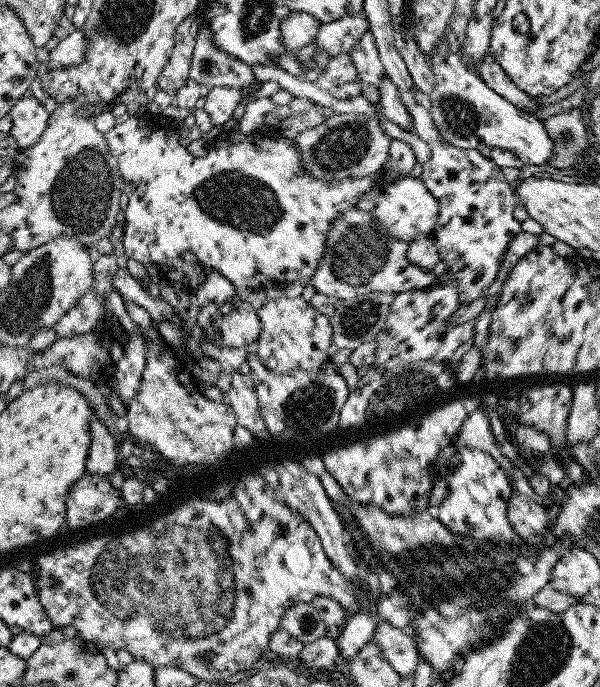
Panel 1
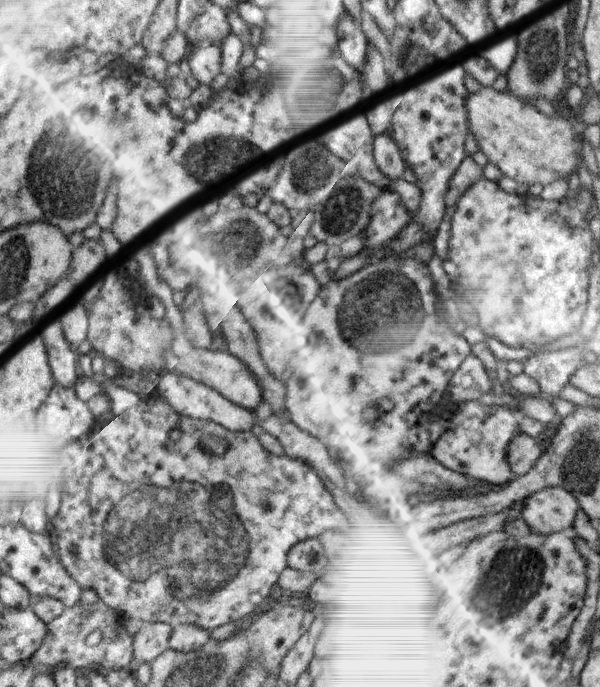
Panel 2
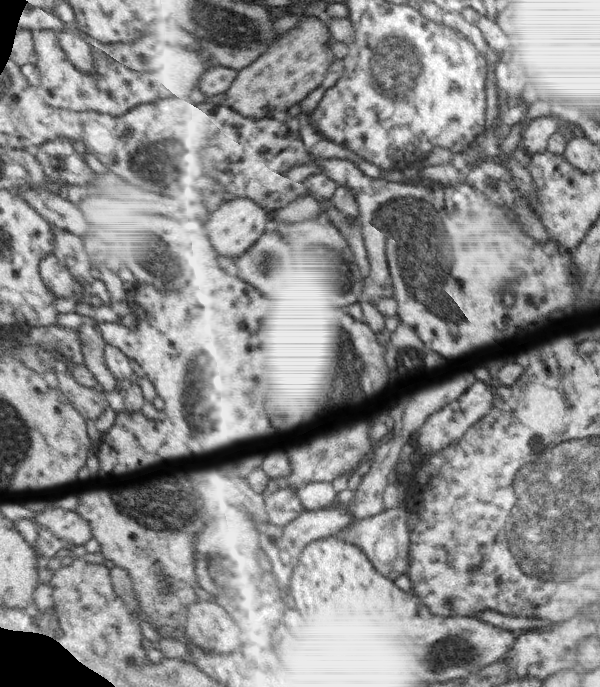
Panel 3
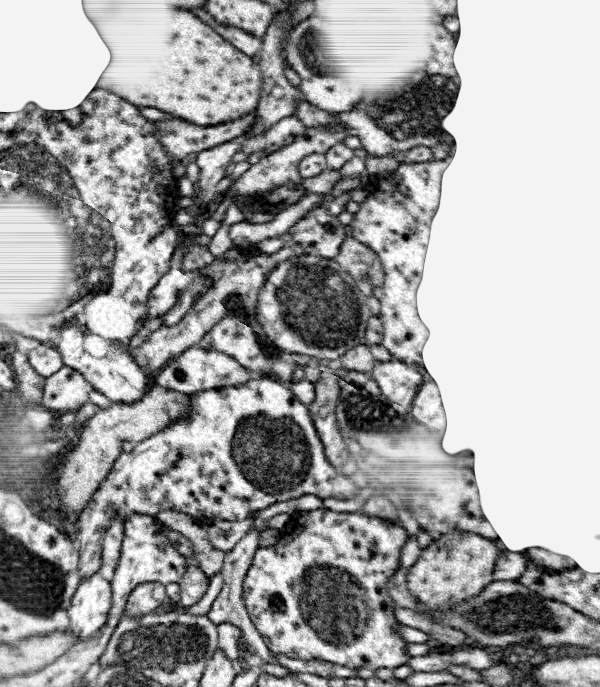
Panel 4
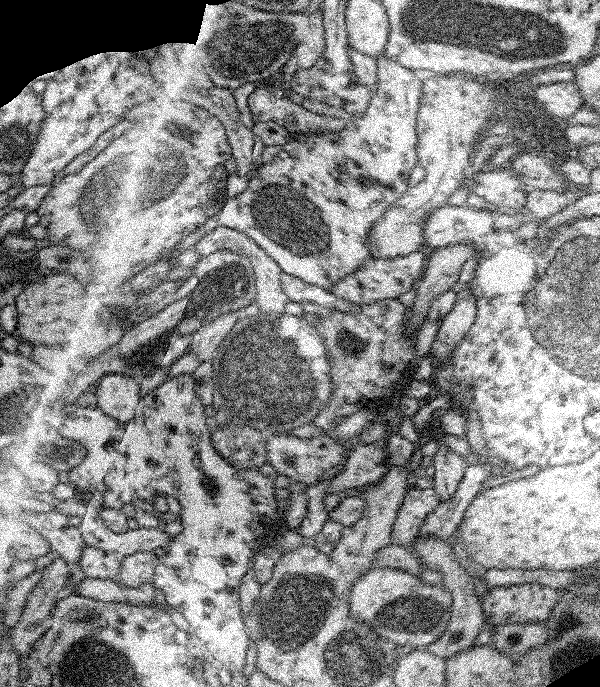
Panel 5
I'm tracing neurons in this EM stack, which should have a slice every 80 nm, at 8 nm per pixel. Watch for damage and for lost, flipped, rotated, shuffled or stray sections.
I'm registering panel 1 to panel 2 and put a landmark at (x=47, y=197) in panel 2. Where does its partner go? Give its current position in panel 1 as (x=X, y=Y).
(x=70, y=222)

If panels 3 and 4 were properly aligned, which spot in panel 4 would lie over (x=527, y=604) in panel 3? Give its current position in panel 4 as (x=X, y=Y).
(x=29, y=118)

